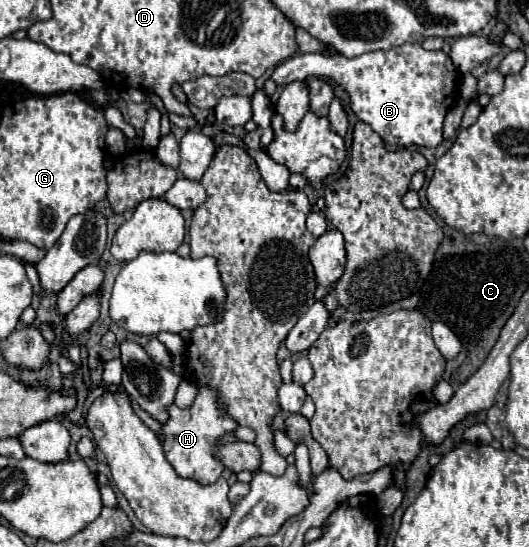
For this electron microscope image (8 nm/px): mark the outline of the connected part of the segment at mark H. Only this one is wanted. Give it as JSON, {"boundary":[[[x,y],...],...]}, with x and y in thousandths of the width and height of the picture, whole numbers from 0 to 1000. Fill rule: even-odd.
{"boundary":[[[378,707],[371,733],[359,748],[340,748],[325,740],[321,748],[321,770],[306,777],[314,806],[310,806],[310,828],[321,850],[333,857],[340,872],[363,872],[378,879],[382,887],[405,883],[420,861],[423,850],[408,843],[405,835],[405,806],[427,792],[439,792],[446,784],[446,773],[431,762],[423,748],[408,744],[408,715],[393,707]]]}

